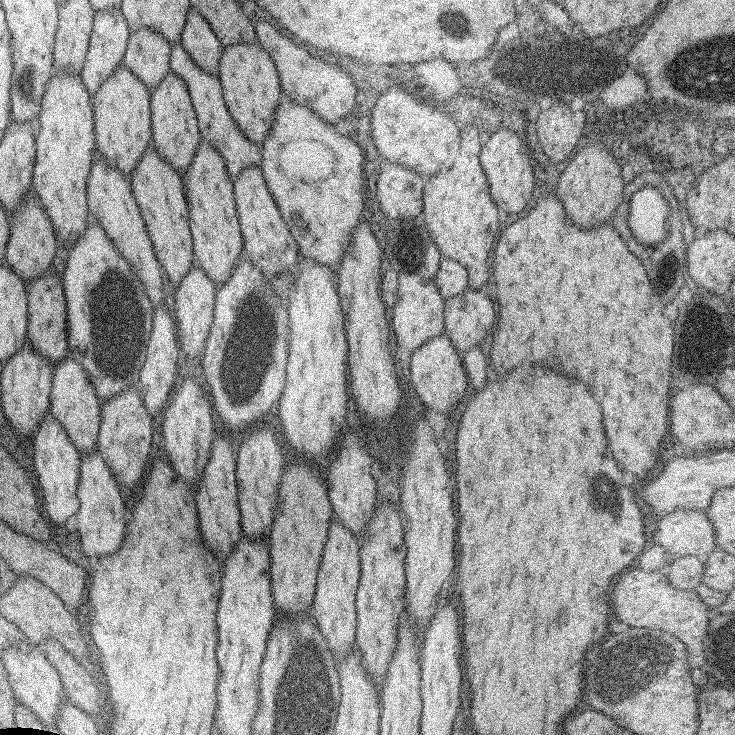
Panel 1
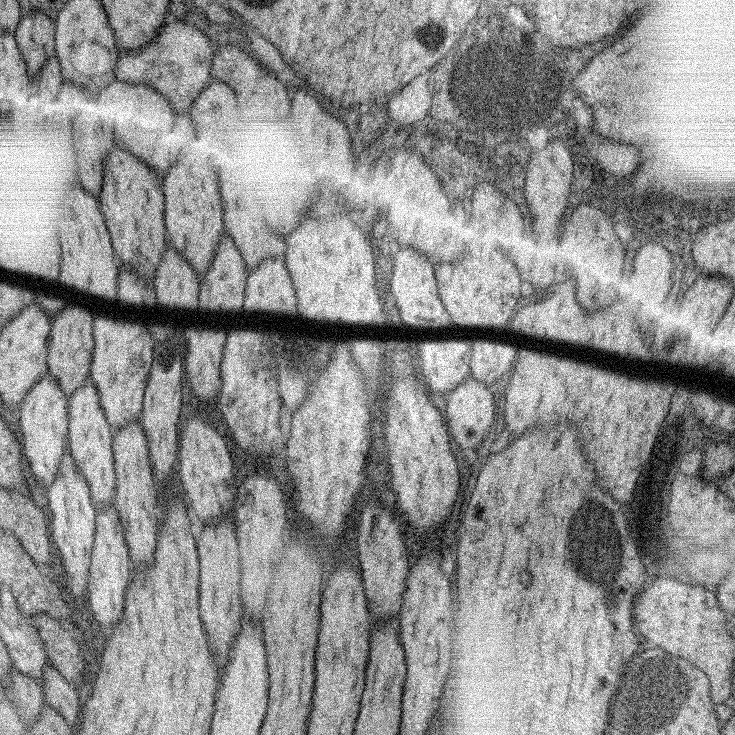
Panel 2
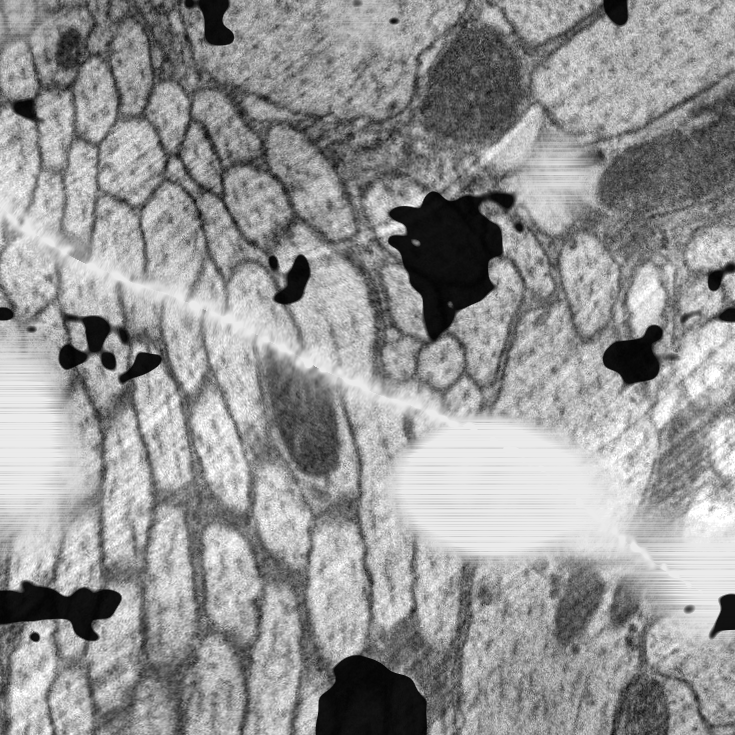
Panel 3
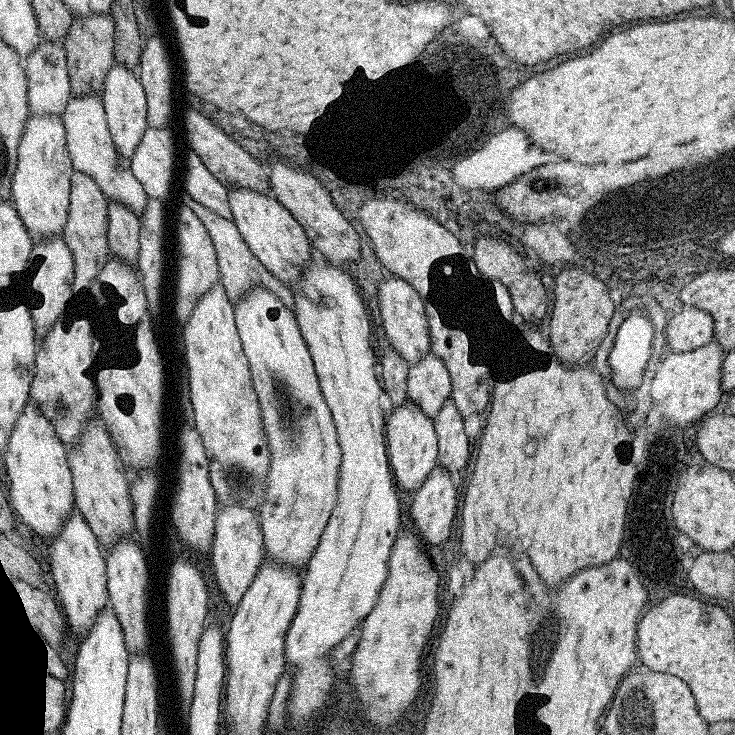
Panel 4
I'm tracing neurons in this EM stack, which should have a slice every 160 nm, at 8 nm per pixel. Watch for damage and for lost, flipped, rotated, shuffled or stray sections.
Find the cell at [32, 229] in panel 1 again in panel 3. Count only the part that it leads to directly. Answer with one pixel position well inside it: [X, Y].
[47, 348]

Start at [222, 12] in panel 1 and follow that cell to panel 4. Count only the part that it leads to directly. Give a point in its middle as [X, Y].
[231, 166]

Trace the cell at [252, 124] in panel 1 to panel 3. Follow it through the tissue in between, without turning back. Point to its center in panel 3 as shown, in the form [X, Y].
[254, 199]

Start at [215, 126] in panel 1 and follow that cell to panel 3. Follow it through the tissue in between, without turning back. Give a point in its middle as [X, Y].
[228, 249]

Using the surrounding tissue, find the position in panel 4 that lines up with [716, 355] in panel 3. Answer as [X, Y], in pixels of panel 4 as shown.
[704, 360]

